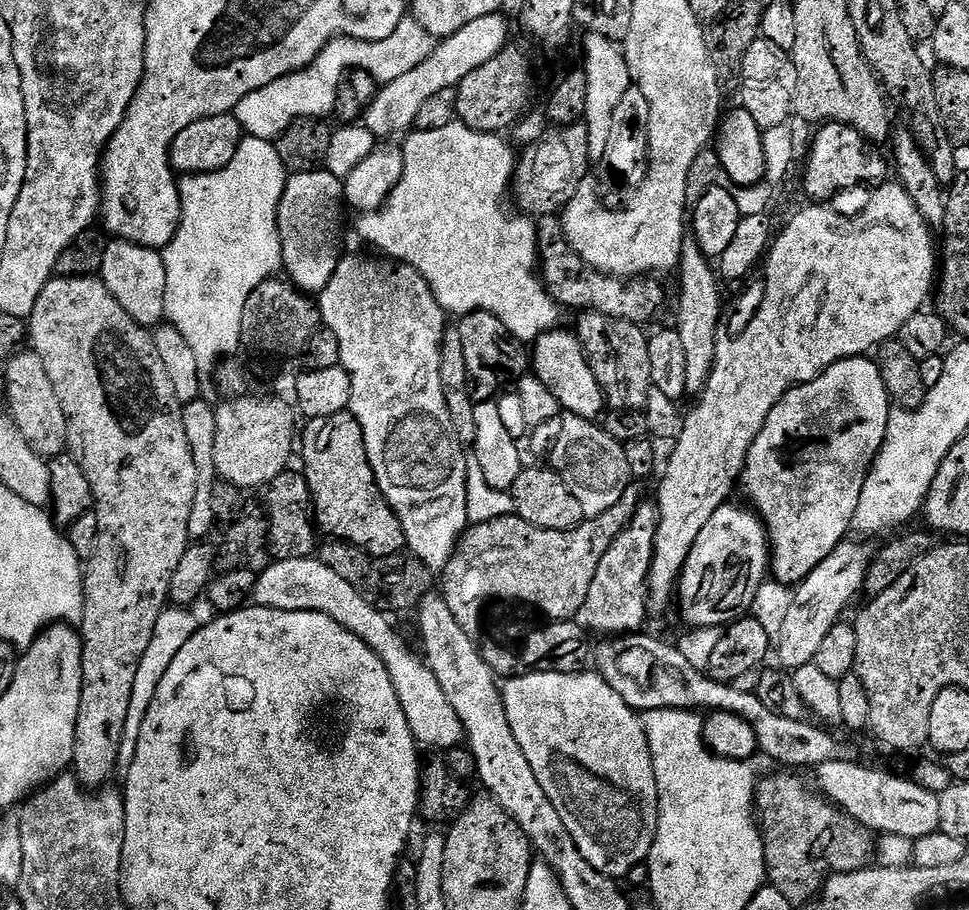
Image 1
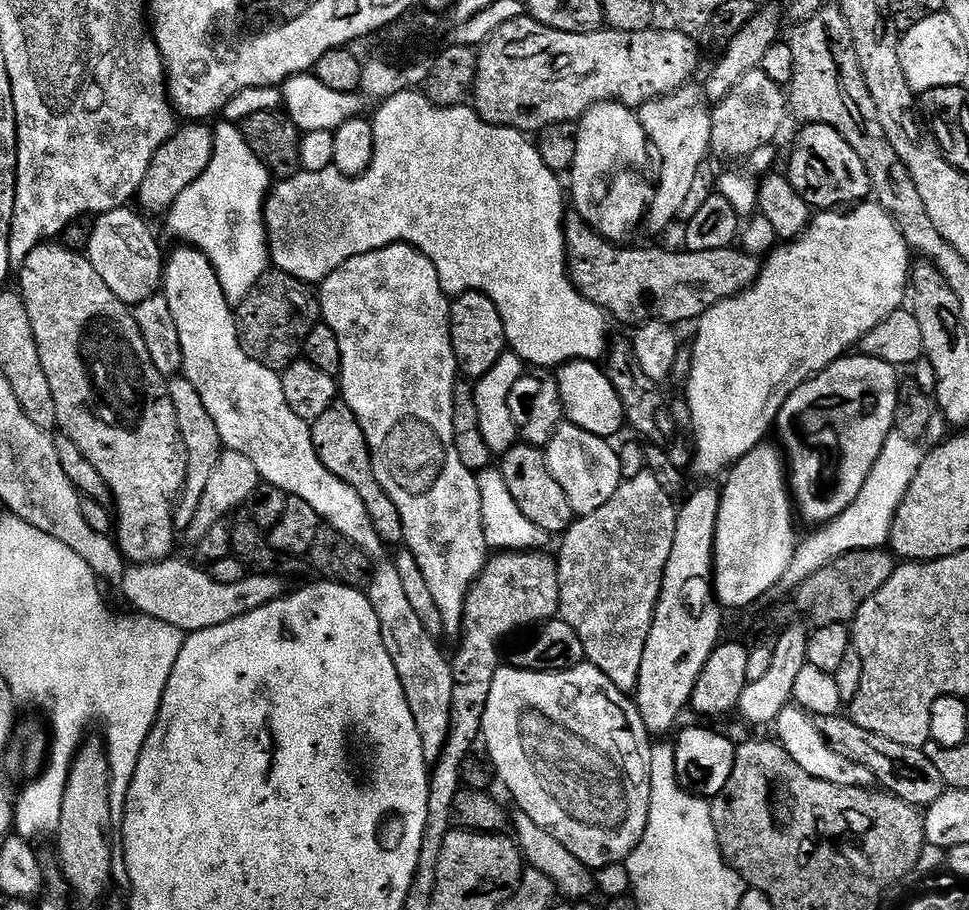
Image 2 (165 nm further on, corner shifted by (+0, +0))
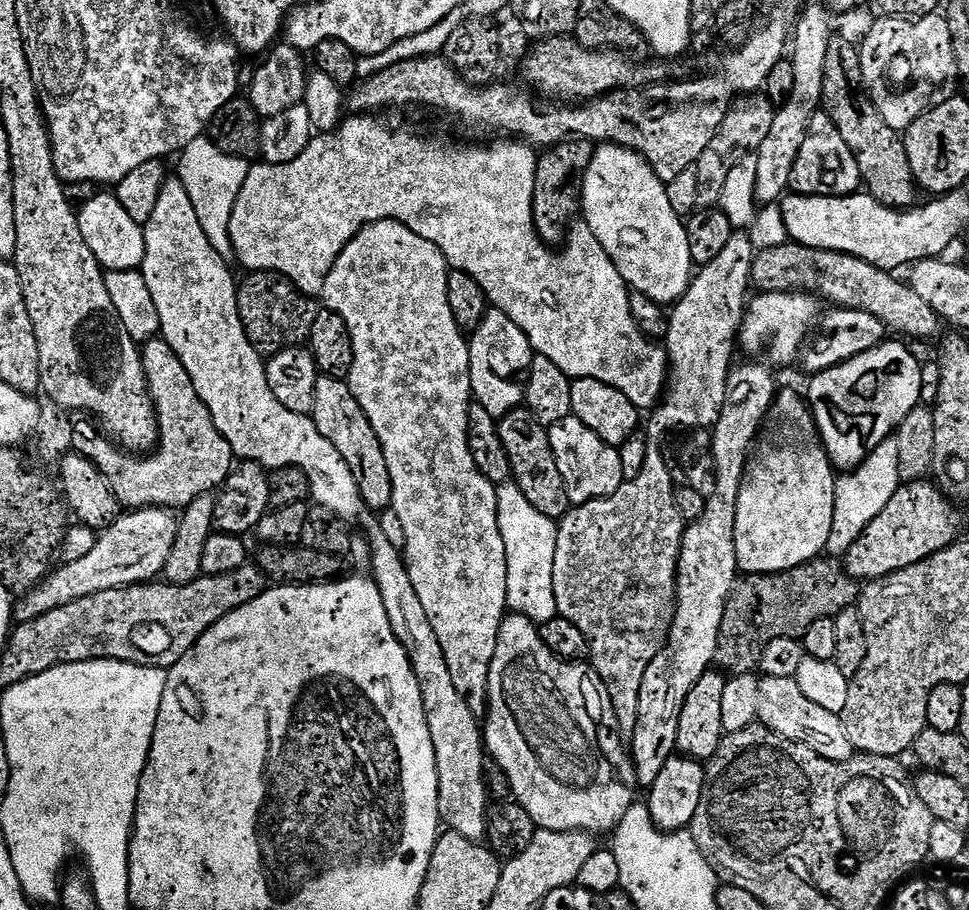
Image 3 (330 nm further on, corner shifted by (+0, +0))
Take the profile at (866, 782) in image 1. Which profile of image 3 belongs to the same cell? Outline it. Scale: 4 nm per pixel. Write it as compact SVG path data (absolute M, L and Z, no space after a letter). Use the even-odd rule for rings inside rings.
M765 676L760 680L758 720L763 727L770 729L771 732L776 732L787 740L793 740L799 744L810 746L810 750L822 754L822 758L826 758L827 760L846 762L852 759L854 755L854 749L850 742L850 738L846 738L846 726L840 721L839 715L830 710L822 710L822 706L810 702L810 698L806 698L806 694L802 694L802 690L798 686L798 682L795 678L774 678Z

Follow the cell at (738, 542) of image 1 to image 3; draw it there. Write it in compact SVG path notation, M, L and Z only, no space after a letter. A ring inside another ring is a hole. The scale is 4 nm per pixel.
M781 387L777 391L776 399L772 401L771 413L762 429L762 435L755 445L749 459L748 468L742 478L742 490L738 494L738 518L734 522L734 546L736 547L736 566L741 573L754 575L766 575L768 573L785 572L794 566L802 566L806 562L817 559L827 549L830 538L830 526L834 526L834 498L836 497L837 469L833 468L832 460L820 440L816 429L816 423L812 417L812 409L808 407L807 399L800 396L792 388Z

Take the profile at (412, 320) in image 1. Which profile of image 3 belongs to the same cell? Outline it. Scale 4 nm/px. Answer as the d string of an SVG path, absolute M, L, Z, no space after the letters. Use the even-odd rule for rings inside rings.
M383 220L368 224L342 250L342 254L334 262L330 274L324 279L322 304L327 311L338 314L342 322L350 330L350 338L354 346L354 366L350 370L347 382L354 398L358 398L358 406L370 418L370 426L374 426L374 434L378 434L378 442L382 442L382 450L386 454L386 466L390 466L390 482L392 483L392 507L402 522L406 533L406 546L402 555L408 566L410 582L418 599L426 609L426 618L430 618L430 626L434 626L434 634L438 634L438 646L442 646L442 654L446 654L446 666L450 666L450 679L453 680L458 694L466 702L473 715L477 718L485 715L488 707L488 679L490 666L494 658L494 650L498 646L500 624L509 611L508 591L506 590L506 542L502 542L502 530L498 530L498 498L497 485L491 484L474 466L474 458L468 445L468 407L474 402L472 383L470 382L470 350L465 333L454 322L454 310L450 310L448 297L448 259L434 246L434 242L426 242L426 238L418 238L414 230L402 226L396 220Z

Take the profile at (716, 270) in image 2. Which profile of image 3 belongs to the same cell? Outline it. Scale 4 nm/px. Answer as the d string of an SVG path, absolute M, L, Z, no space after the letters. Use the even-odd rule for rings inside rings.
M789 242L776 246L773 249L762 249L757 251L756 261L752 264L752 279L757 293L766 292L807 292L815 294L821 301L835 306L837 309L853 308L866 314L874 314L878 322L884 324L885 329L892 328L901 337L913 336L916 340L928 340L931 336L939 337L941 335L942 321L940 315L928 305L920 295L914 294L911 283L895 280L896 276L891 271L884 271L878 266L871 265L870 262L863 261L862 258L850 256L846 253L831 252L830 250L811 249L810 246L804 246Z

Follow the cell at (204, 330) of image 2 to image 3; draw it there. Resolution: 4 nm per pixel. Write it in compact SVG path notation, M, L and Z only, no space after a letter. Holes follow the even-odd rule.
M179 178L165 179L158 194L158 206L154 206L154 214L150 214L143 229L146 254L138 271L146 278L146 290L150 290L154 306L158 308L160 336L172 347L182 366L186 366L186 374L190 374L190 382L194 382L198 398L202 398L206 410L210 410L214 426L218 426L222 438L230 442L233 457L250 464L260 464L266 470L302 470L310 482L311 499L319 507L330 510L339 520L348 521L349 525L361 524L364 527L363 535L372 547L372 576L381 594L380 607L386 618L390 618L390 630L394 630L394 638L402 642L410 658L410 666L418 678L418 686L422 690L422 706L426 710L426 722L430 726L430 738L434 742L434 758L438 766L438 806L441 821L451 831L462 834L462 838L483 841L488 830L490 797L488 787L484 785L486 745L482 739L482 728L450 679L446 654L442 654L442 646L438 646L438 634L434 634L434 626L430 626L426 609L410 582L408 566L402 552L390 546L389 539L382 534L379 519L368 509L366 502L362 502L362 494L358 494L358 486L354 482L354 474L350 474L350 466L342 462L342 454L338 454L334 445L326 442L322 434L318 434L318 426L314 426L311 415L294 414L294 410L286 410L286 406L282 406L282 402L274 398L265 361L254 350L254 346L250 346L250 338L246 338L246 330L238 314L237 277L232 277L232 272L228 269L229 261L223 260L218 250L210 246L210 238L206 238L206 230L202 230L202 222L198 222L198 213L190 202L190 194L186 194L186 186Z

